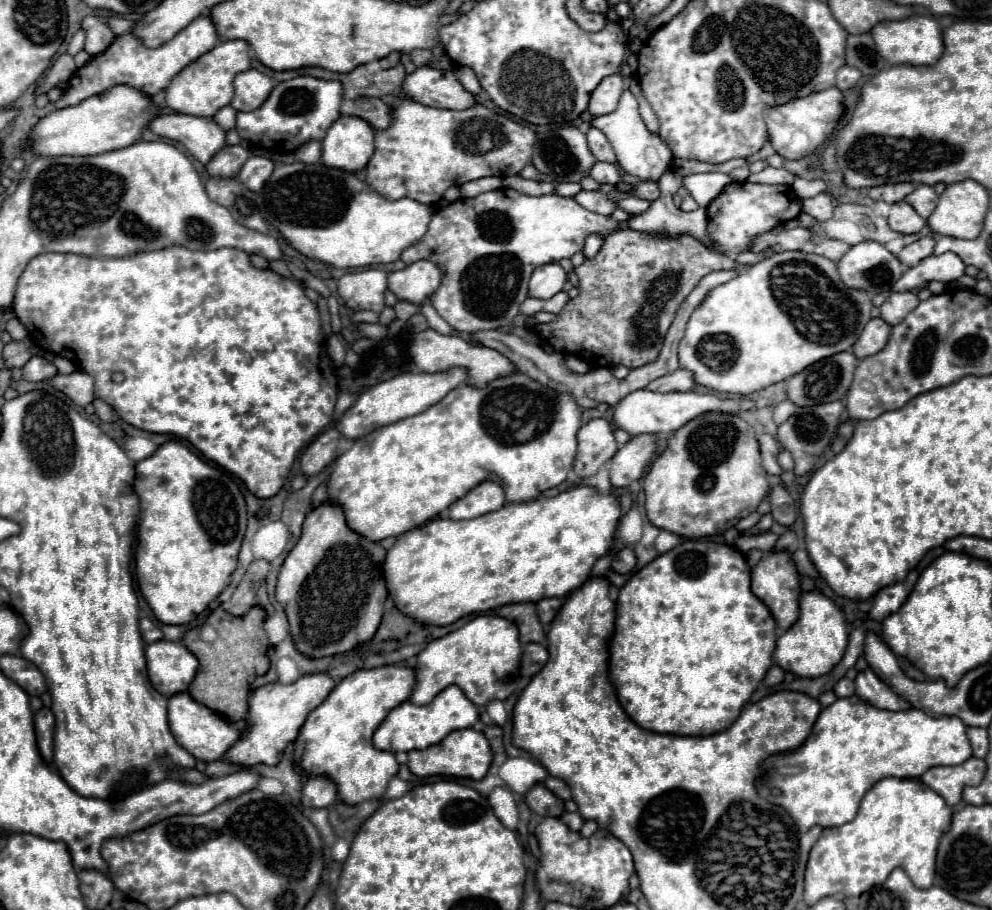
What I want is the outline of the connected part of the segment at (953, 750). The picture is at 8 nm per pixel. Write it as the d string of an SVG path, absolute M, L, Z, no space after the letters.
M849 696L839 698L821 710L809 738L799 748L773 754L761 762L759 794L765 800L785 808L801 832L807 832L817 824L821 828L837 828L855 818L863 794L881 778L919 778L923 772L927 772L927 768L955 766L963 764L967 758L971 758L971 744L967 738L967 726L959 718L931 718L917 708L905 712L889 712L867 704L859 696Z

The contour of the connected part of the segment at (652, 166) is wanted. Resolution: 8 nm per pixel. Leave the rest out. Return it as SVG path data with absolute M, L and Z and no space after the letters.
M625 90L621 94L621 100L619 100L619 106L615 112L611 114L605 114L605 116L595 116L591 120L591 126L593 128L599 128L609 144L613 146L613 152L617 156L617 164L621 166L623 172L639 178L639 180L649 180L649 182L659 182L659 178L667 172L667 170L673 170L673 162L675 162L675 156L671 152L671 146L667 142L663 142L659 138L659 134L653 134L647 130L641 114L639 114L639 104L635 100L635 96Z

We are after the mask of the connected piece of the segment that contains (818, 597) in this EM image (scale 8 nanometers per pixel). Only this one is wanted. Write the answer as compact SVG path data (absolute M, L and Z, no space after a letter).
M803 592L799 598L799 610L799 620L777 640L773 662L799 678L819 678L831 672L845 654L847 626L843 612L821 592Z

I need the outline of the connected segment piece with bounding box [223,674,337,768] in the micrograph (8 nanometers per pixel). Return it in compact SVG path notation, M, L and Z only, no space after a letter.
M307 674L287 686L285 684L267 684L267 686L253 690L253 694L249 698L249 716L247 716L247 724L251 724L251 726L227 750L227 754L223 756L223 762L241 764L247 768L255 766L255 764L277 766L281 762L283 752L289 746L289 742L293 742L297 738L309 712L327 698L327 694L331 692L331 688L335 684L337 682L327 674L313 674L313 676Z

